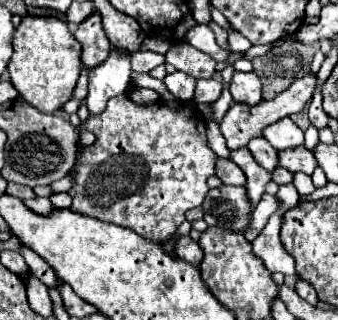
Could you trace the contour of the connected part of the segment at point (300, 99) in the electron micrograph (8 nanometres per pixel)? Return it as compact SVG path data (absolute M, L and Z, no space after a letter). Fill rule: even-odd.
M307 74L303 76L301 80L293 82L285 92L277 94L277 98L269 100L269 102L259 102L257 106L241 106L241 104L233 104L229 108L229 112L225 114L223 122L219 124L221 126L221 132L227 140L227 148L229 150L237 150L237 148L243 148L249 144L249 140L261 136L261 130L269 124L275 124L277 120L285 118L285 116L291 116L291 114L297 114L301 112L309 100L313 98L313 92L315 92L315 86L317 86L317 76L315 74Z

